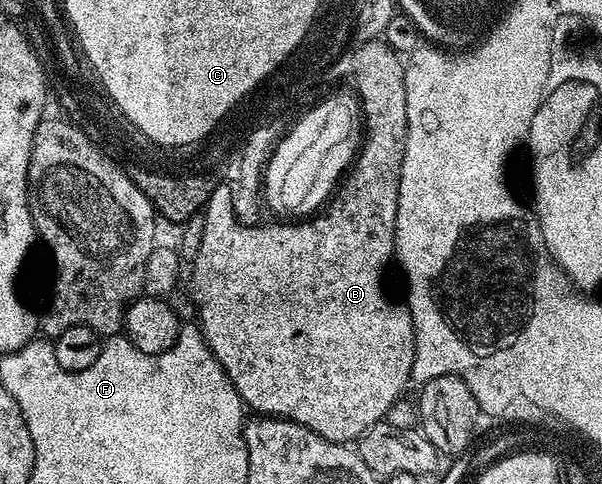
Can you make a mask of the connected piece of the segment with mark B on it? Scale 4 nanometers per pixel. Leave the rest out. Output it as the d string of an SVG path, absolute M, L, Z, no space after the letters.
M382 38L365 41L357 48L359 49L356 50L355 57L351 60L351 72L355 75L356 90L354 91L361 105L361 120L365 125L365 131L361 136L361 147L334 199L326 205L325 210L302 222L244 224L234 212L232 185L221 182L207 199L207 206L201 213L205 218L205 234L201 234L201 246L197 250L197 258L190 265L191 280L195 283L193 300L197 305L197 316L199 312L197 320L202 327L203 338L209 350L217 358L217 362L227 372L231 385L239 391L239 399L244 405L252 413L260 416L275 416L278 420L292 420L313 430L321 438L331 440L335 444L345 445L358 441L359 437L364 436L374 424L380 423L388 410L395 406L406 393L403 391L406 390L407 384L412 383L411 371L415 357L415 327L411 321L411 312L400 297L398 300L397 297L391 296L390 290L387 289L387 280L383 277L387 272L387 263L392 263L395 254L399 183L407 141L407 107L405 106L405 74L403 73L405 60L404 57L398 56Z

